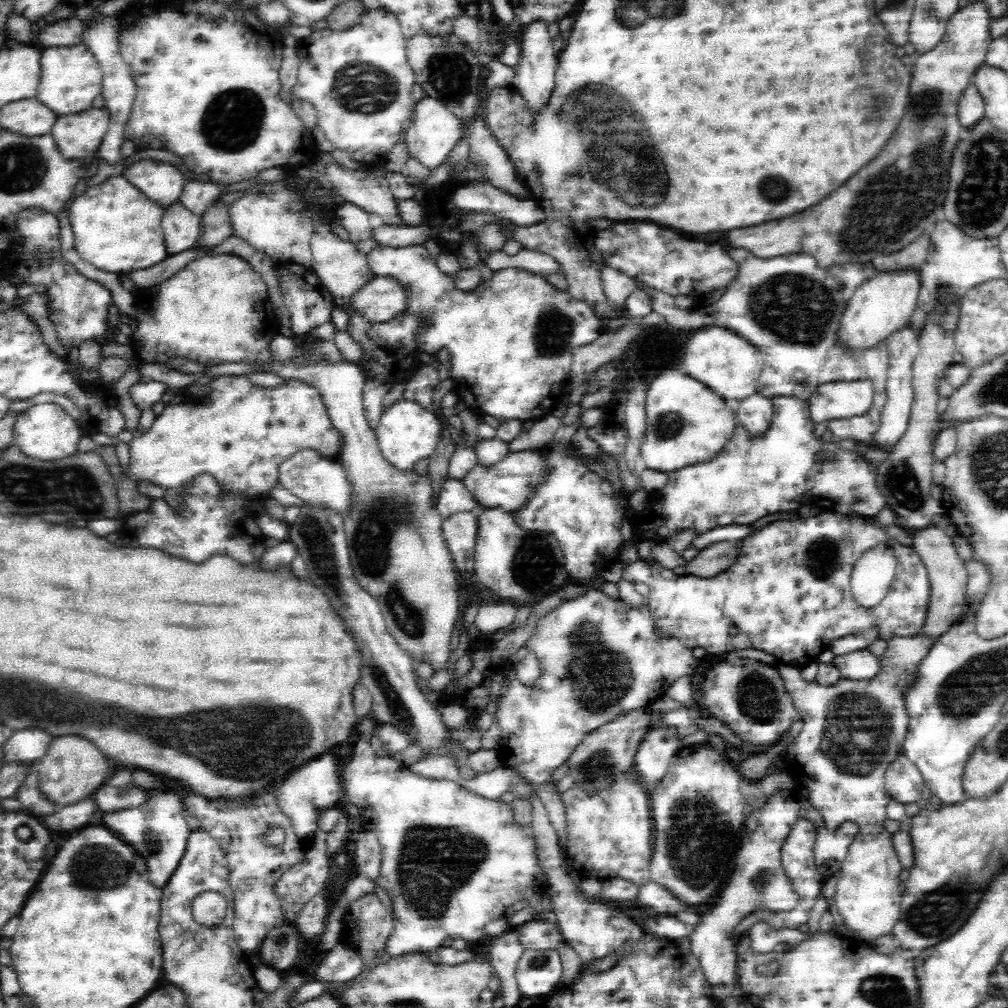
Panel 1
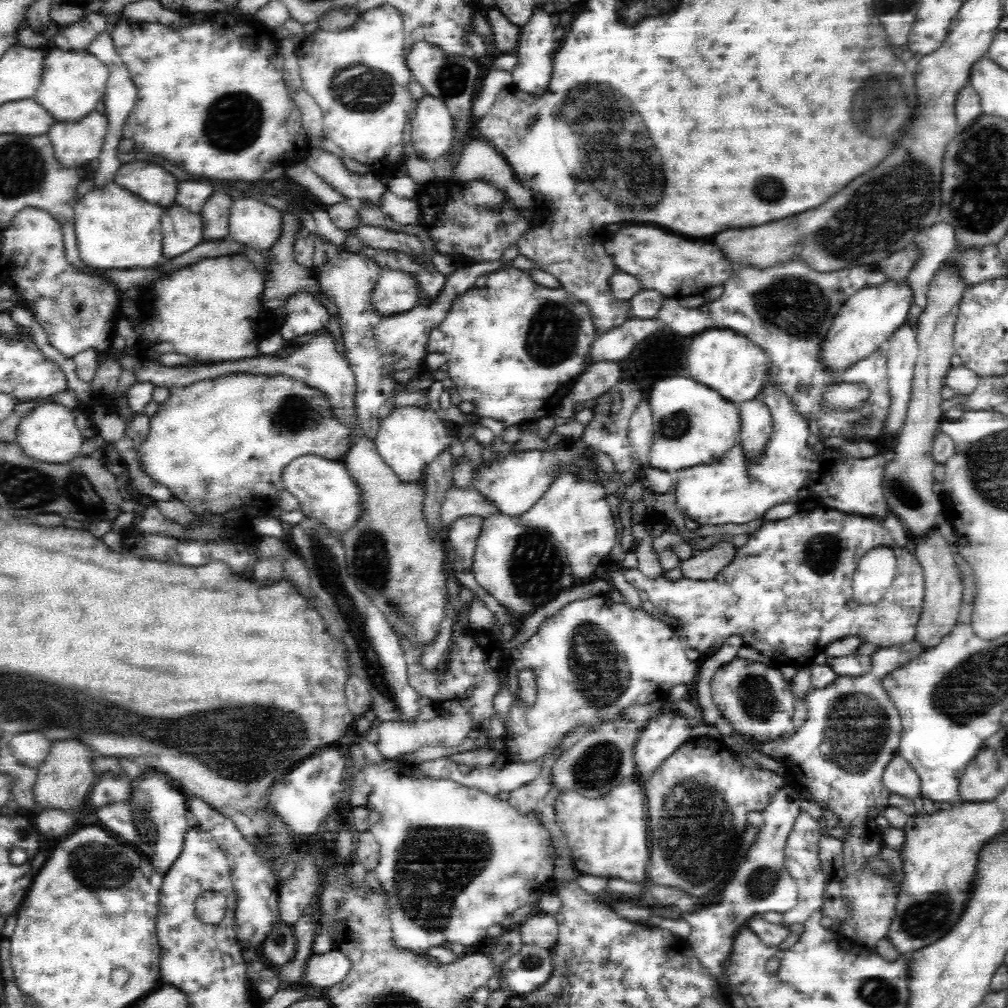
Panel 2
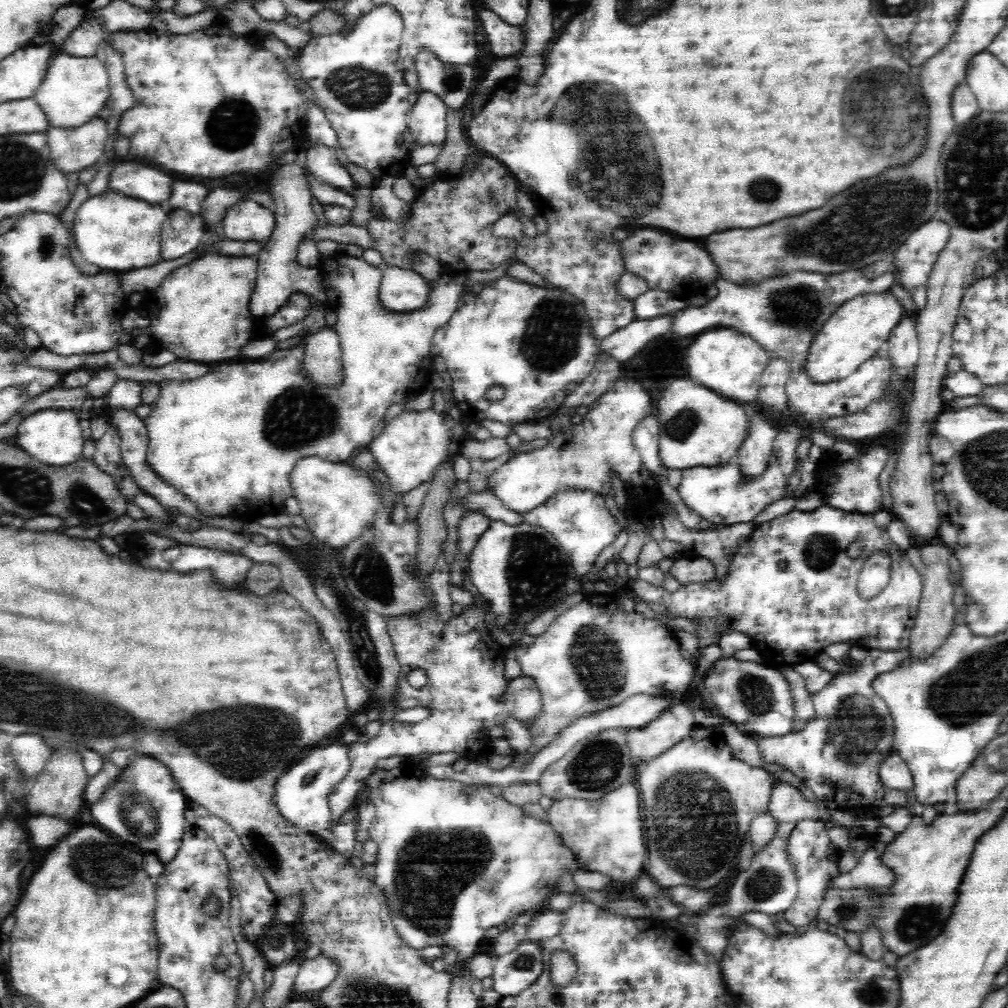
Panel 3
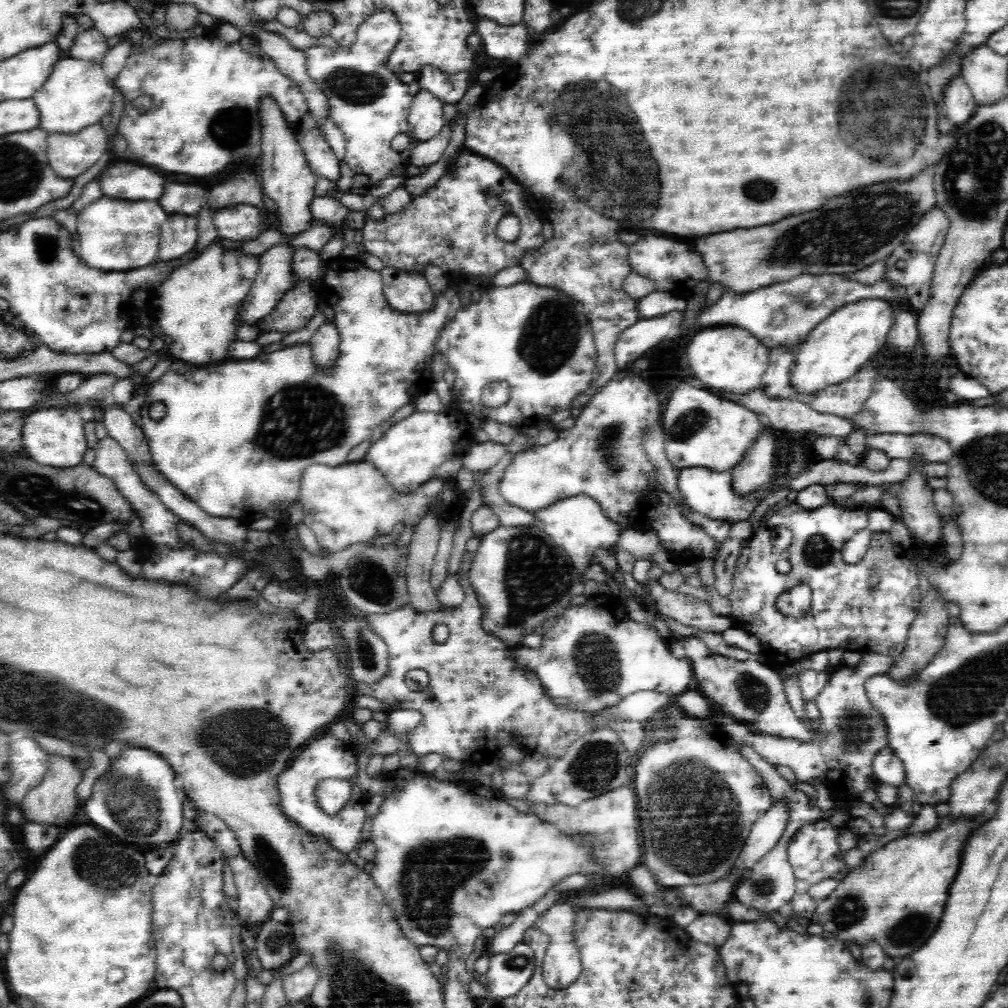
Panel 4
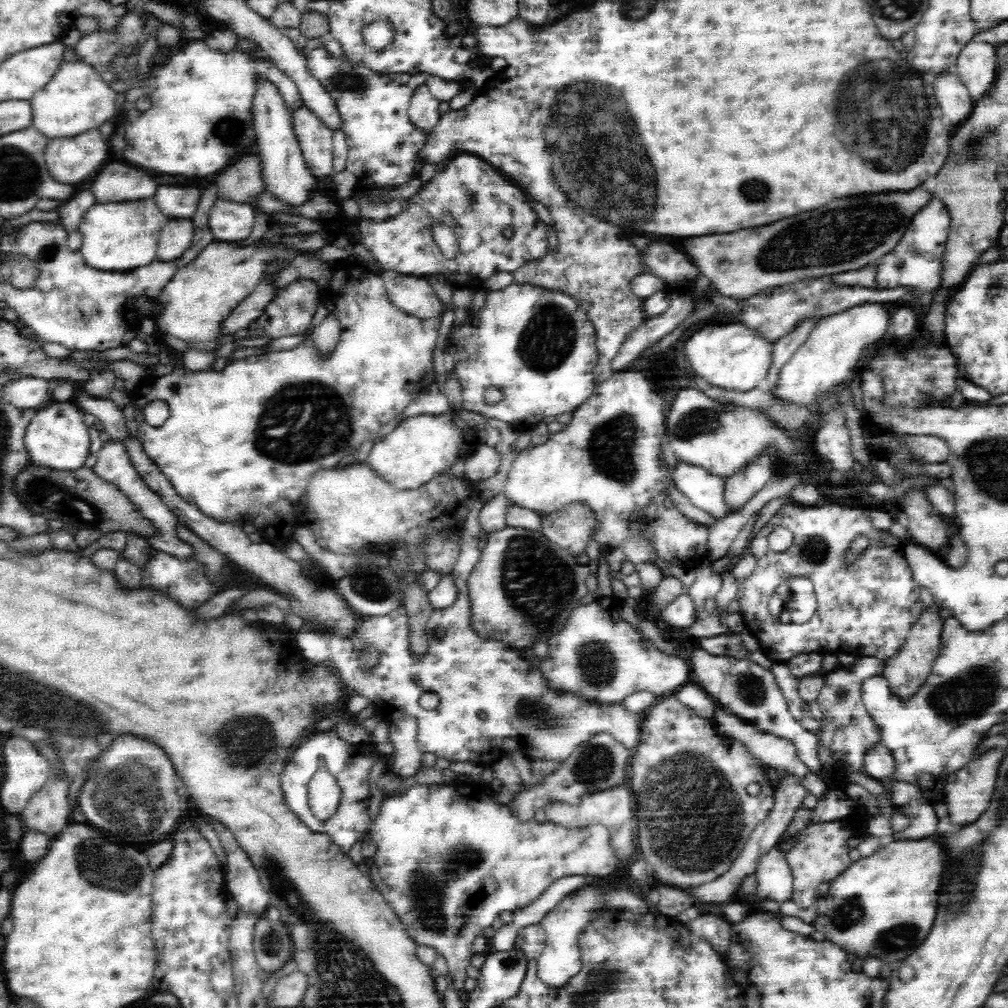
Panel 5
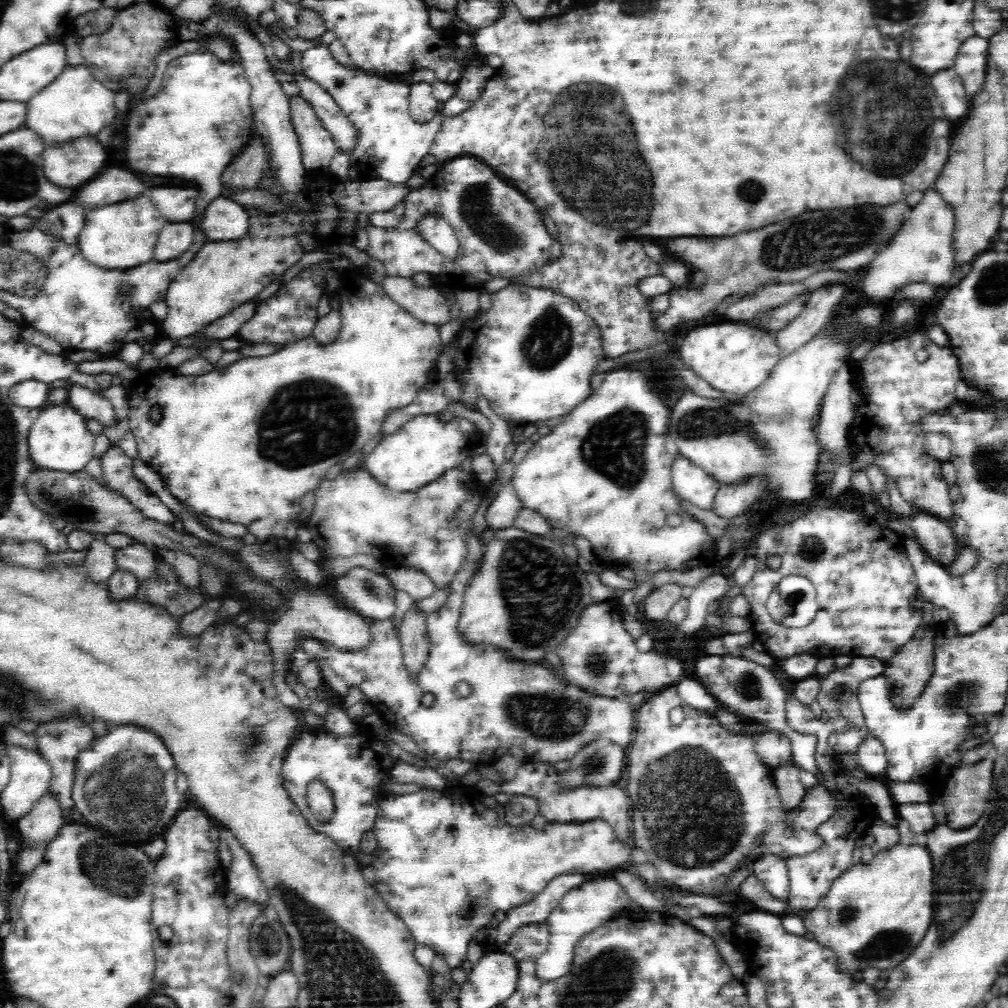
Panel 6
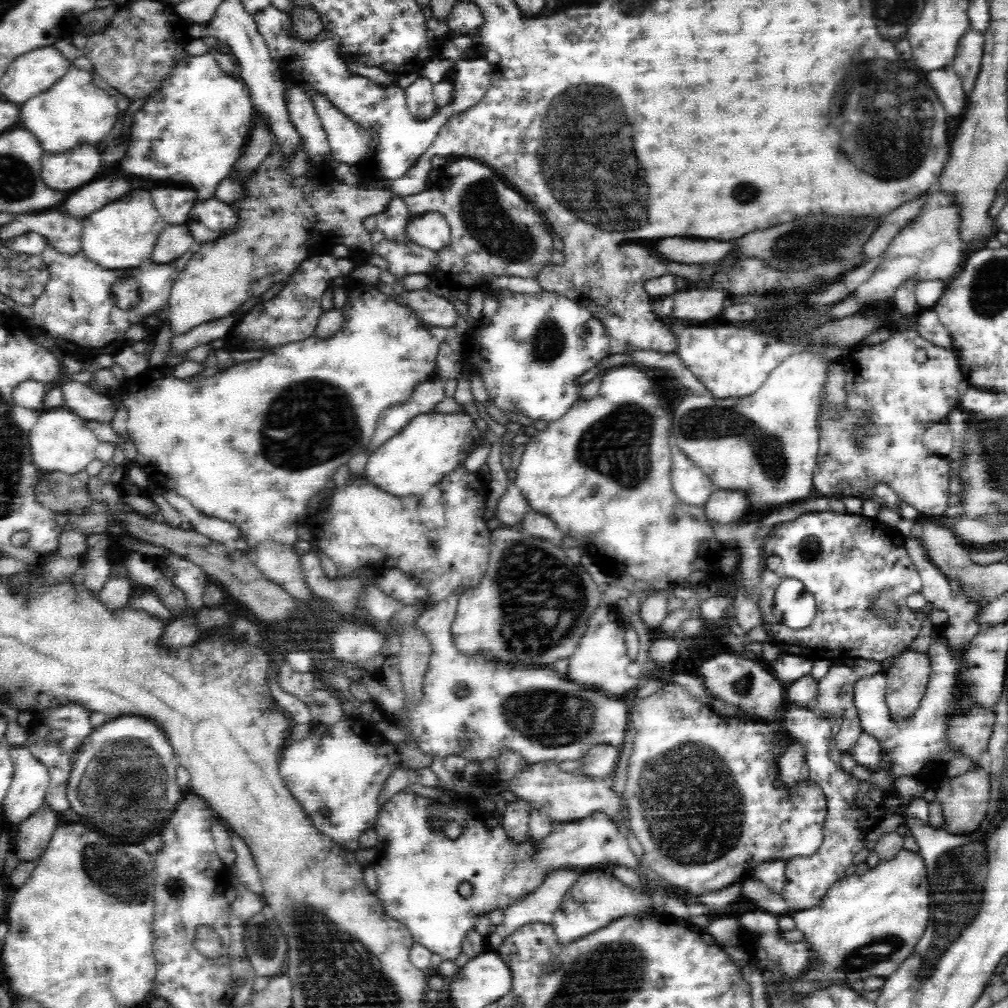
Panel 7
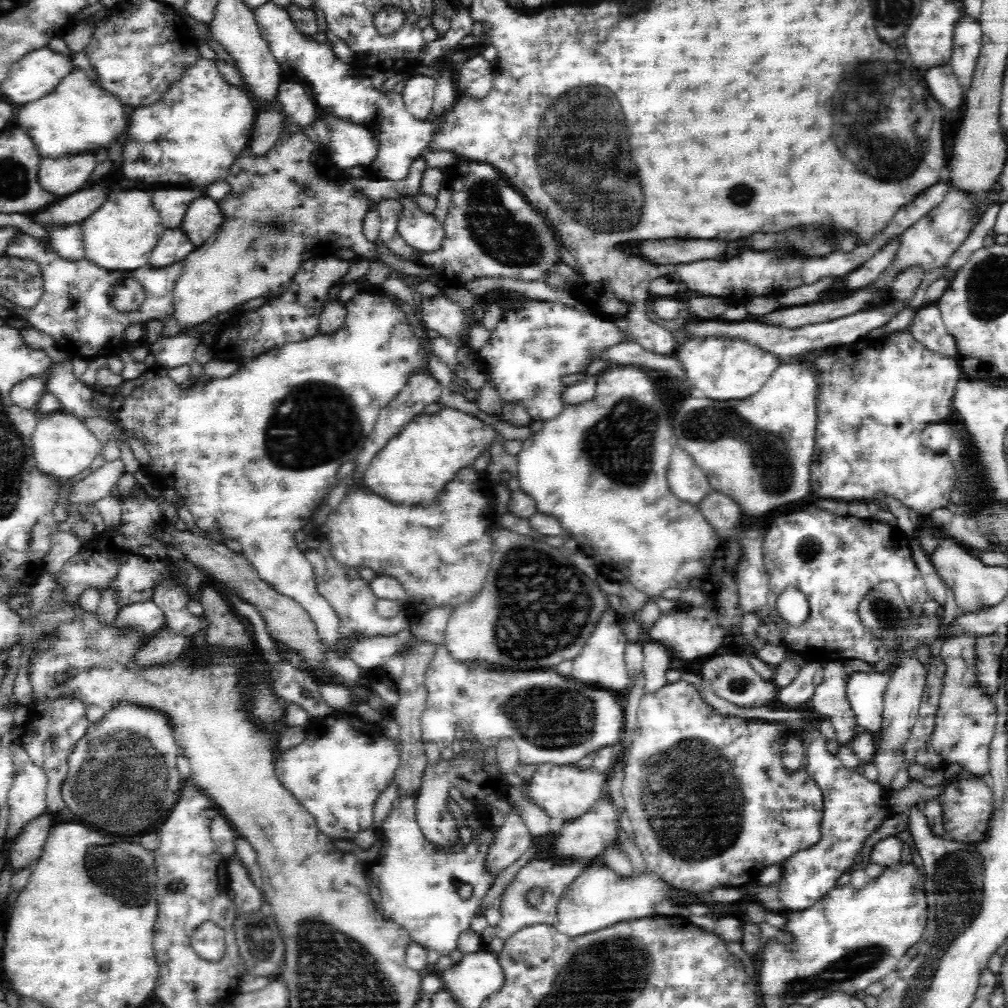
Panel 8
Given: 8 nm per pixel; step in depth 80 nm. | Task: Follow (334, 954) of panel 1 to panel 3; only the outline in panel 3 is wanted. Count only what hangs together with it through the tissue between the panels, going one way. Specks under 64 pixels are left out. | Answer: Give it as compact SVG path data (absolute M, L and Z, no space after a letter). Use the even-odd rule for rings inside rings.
M318 955L314 960L304 961L292 982L291 996L296 998L306 992L322 990L336 978L336 974L338 974L338 966L325 956Z

